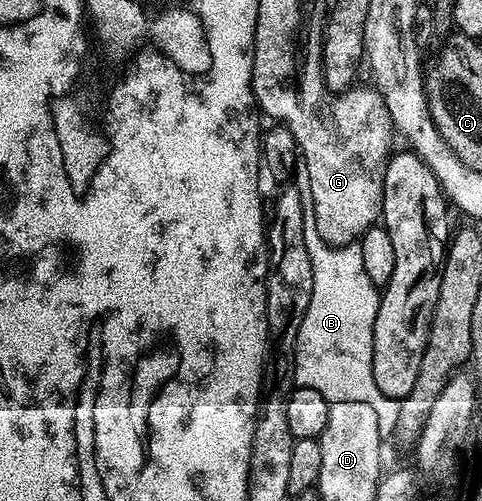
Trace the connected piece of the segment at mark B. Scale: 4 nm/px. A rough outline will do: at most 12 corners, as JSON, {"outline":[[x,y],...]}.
{"outline":[[300,193],[314,270],[292,379],[329,404],[399,403],[372,369],[378,286],[359,243],[318,234]]}

